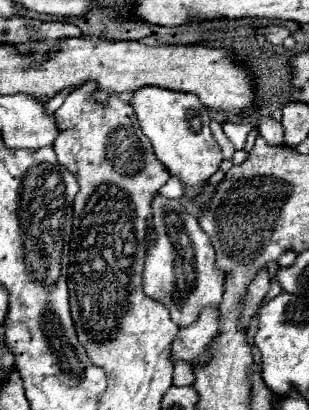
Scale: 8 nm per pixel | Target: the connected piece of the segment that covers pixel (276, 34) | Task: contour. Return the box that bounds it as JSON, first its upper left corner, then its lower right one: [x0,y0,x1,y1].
[264,26,290,46]

